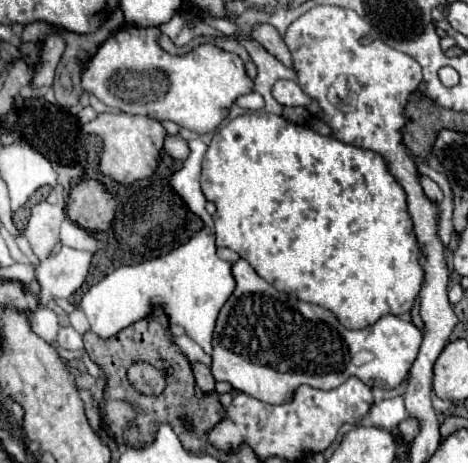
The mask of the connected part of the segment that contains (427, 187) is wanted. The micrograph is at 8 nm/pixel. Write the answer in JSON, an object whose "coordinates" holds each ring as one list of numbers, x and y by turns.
{"coordinates":[[419,174,419,179,426,196,433,203,436,204,441,203,442,200,444,199,444,195,439,186,433,180,422,174]]}

